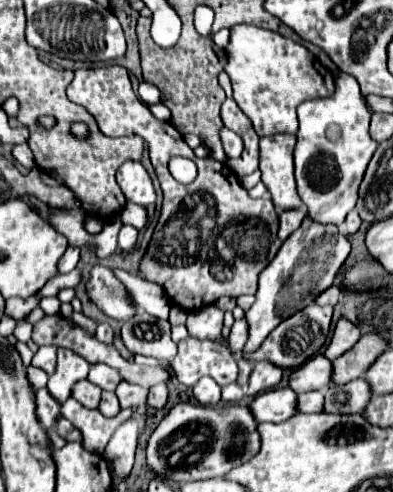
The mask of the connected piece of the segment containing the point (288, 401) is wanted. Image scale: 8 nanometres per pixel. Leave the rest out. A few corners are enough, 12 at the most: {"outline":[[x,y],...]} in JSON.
{"outline":[[276,388],[254,396],[256,422],[282,422],[296,414],[296,394]]}

